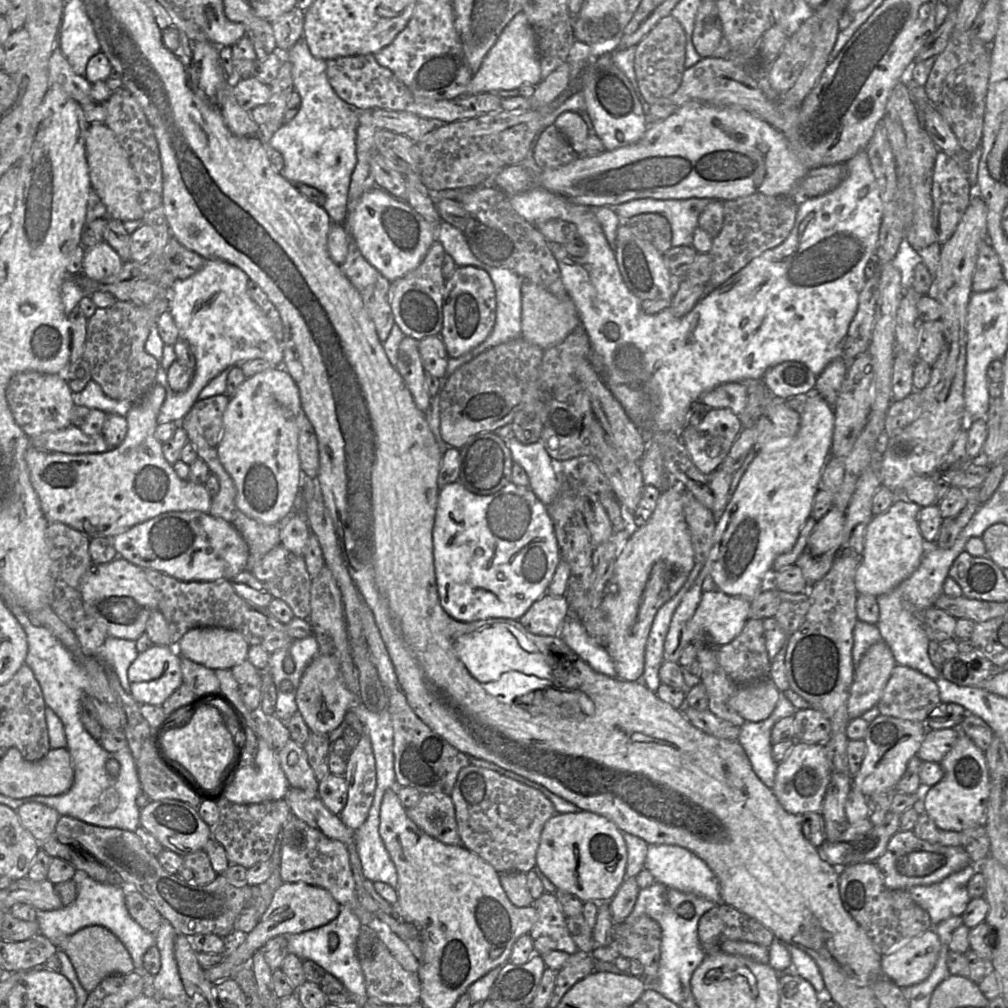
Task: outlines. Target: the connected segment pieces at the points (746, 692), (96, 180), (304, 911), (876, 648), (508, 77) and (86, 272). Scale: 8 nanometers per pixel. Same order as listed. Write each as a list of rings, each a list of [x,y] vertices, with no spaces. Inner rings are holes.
[[[769,677],[737,686],[728,704],[745,721],[759,722],[770,716],[781,695],[782,692]]]
[[[91,123],[85,139],[91,188],[106,206],[107,218],[122,222],[142,220],[146,212],[139,203],[138,182],[128,157],[115,134],[104,123]]]
[[[283,882],[274,892],[271,903],[262,914],[258,924],[246,934],[235,951],[225,957],[218,965],[204,969],[206,979],[213,984],[228,978],[234,979],[239,966],[250,959],[271,938],[278,935],[299,934],[323,926],[338,916],[339,909],[340,904],[324,888],[304,882]]]
[[[881,640],[864,653],[856,666],[847,710],[850,719],[875,707],[897,662],[888,644]]]
[[[521,11],[504,28],[490,49],[479,71],[469,82],[466,94],[473,95],[496,90],[515,90],[525,84],[538,85],[541,79],[540,57],[534,30]]]
[[[103,240],[86,248],[82,275],[92,281],[102,281],[117,274],[123,263],[119,254]]]

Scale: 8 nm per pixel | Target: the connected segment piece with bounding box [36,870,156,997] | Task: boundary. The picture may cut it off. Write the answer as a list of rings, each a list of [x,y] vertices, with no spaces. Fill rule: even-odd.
[[[76,870],[72,880],[76,884],[77,897],[69,906],[51,911],[36,911],[36,921],[39,925],[39,934],[46,937],[54,945],[62,938],[70,936],[82,928],[99,925],[110,930],[125,946],[129,952],[134,970],[144,982],[143,995],[154,997],[154,976],[149,974],[143,967],[143,956],[146,951],[156,946],[155,937],[152,933],[143,929],[129,914],[125,905],[124,885],[101,883],[92,879],[86,872]]]

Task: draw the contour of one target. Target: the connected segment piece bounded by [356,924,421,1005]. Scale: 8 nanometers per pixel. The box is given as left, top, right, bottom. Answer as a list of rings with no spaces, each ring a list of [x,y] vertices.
[[[361,924],[356,940],[356,955],[364,974],[366,993],[370,999],[387,1005],[411,1005],[420,1002],[421,987],[417,973],[405,970],[375,931],[366,925]]]

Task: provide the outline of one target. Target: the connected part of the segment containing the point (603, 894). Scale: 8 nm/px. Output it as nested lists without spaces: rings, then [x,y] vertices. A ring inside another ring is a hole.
[[[588,812],[559,813],[544,825],[536,853],[538,868],[558,890],[577,896],[582,902],[609,902],[624,881],[627,863],[627,848],[623,833],[603,816]]]

